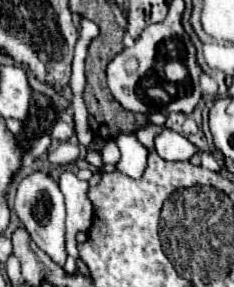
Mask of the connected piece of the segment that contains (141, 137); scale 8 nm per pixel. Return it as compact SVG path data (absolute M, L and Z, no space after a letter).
M147 124L143 126L141 130L135 132L135 138L145 146L145 148L153 148L153 138L161 132L161 126L155 126L155 124Z

